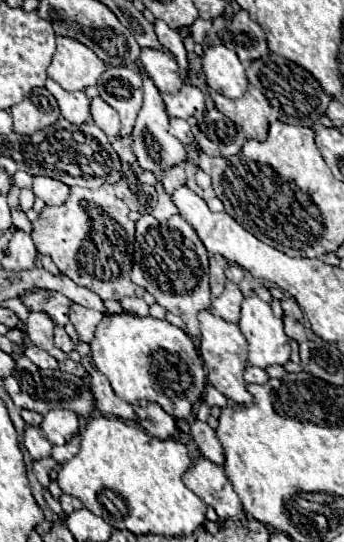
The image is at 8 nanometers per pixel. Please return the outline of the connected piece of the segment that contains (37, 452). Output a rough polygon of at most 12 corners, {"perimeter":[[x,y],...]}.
{"perimeter":[[27,425],[23,443],[33,459],[51,455],[41,427]]}

